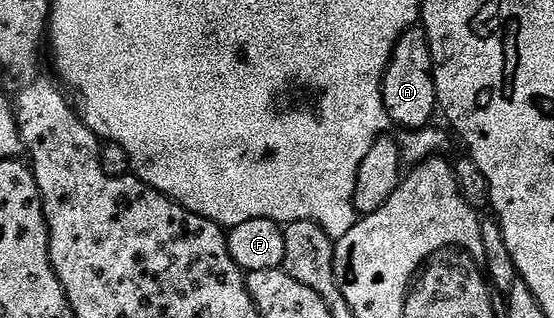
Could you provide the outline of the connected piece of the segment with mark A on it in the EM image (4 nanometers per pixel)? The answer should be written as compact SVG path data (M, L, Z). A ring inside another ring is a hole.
M421 25L414 26L404 32L404 36L400 36L390 57L386 75L382 77L382 99L391 123L395 127L403 126L403 131L413 132L433 123L430 121L434 118L434 110L436 114L439 109L438 93L434 87L434 61L430 41Z

